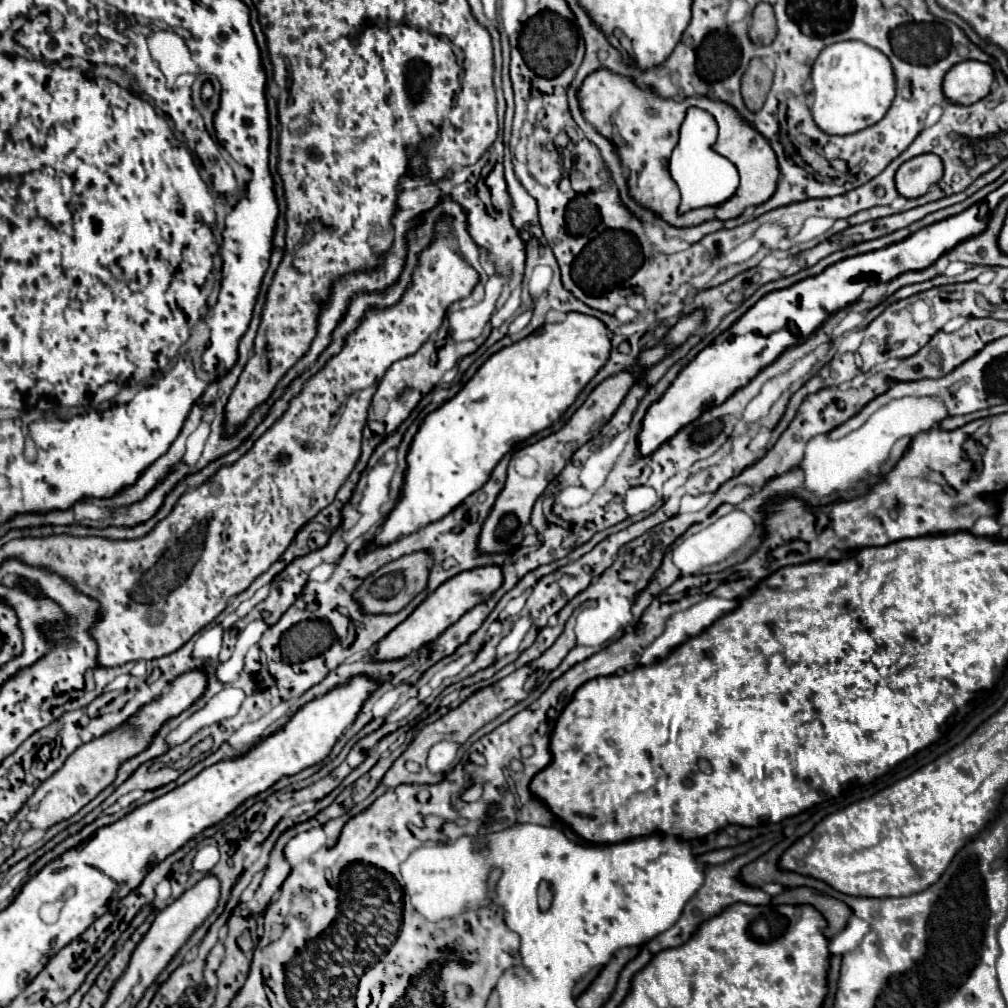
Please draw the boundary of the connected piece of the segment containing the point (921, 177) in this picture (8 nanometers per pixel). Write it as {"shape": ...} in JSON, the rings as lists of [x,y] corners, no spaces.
{"shape":[[[922,154],[904,162],[896,172],[896,190],[904,198],[924,196],[942,178],[942,160],[936,154]]]}

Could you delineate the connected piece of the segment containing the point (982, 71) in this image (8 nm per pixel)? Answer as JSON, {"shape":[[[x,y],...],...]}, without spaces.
{"shape":[[[964,60],[954,64],[944,76],[944,96],[952,104],[968,106],[978,102],[990,92],[990,84],[994,80],[994,72],[990,64]]]}

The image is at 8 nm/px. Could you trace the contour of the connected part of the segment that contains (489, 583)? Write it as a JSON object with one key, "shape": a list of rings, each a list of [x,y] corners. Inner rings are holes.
{"shape":[[[482,566],[468,572],[462,572],[448,582],[444,582],[436,592],[432,592],[402,624],[394,628],[394,632],[386,634],[378,644],[374,652],[374,660],[386,662],[386,660],[400,660],[414,652],[418,652],[422,646],[434,642],[450,624],[454,624],[464,612],[474,608],[478,602],[484,602],[490,598],[502,584],[502,572],[498,566]]]}

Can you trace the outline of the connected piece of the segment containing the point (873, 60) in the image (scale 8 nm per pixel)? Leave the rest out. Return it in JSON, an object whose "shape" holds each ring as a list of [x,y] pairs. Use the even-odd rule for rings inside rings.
{"shape":[[[858,40],[826,46],[812,64],[810,78],[814,84],[812,118],[822,132],[832,136],[846,136],[874,126],[884,118],[896,94],[890,60],[880,50]]]}

